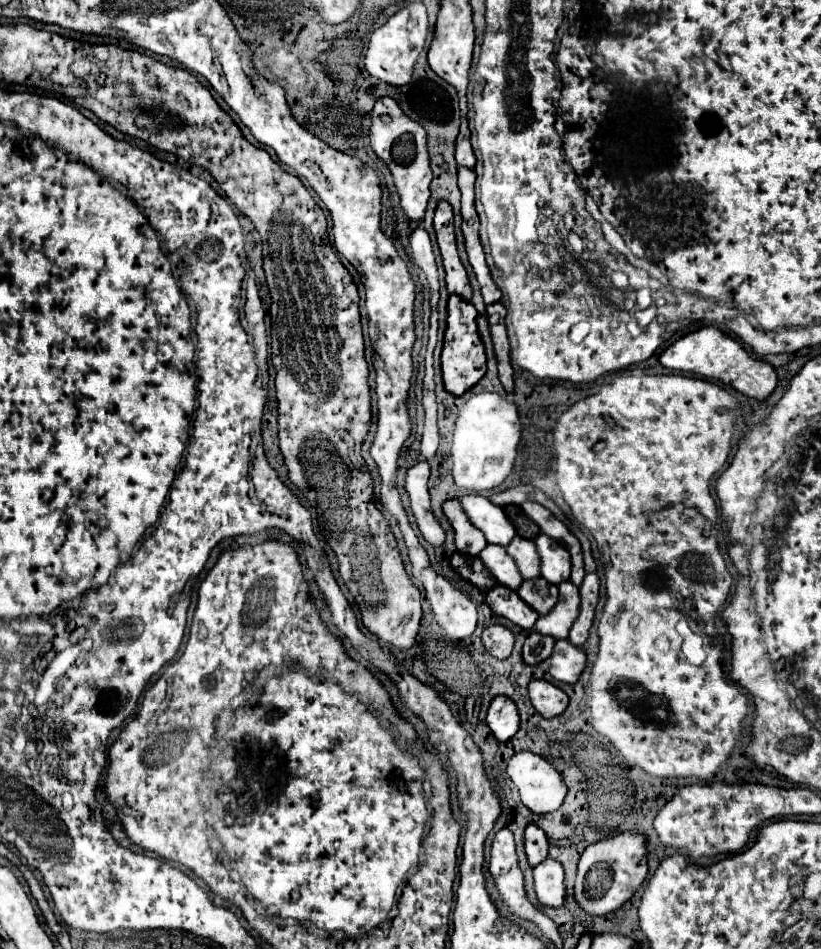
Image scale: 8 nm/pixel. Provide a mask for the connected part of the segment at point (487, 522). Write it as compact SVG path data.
M469 494L463 496L459 502L467 512L469 520L473 522L473 526L477 526L485 534L489 544L507 546L513 540L515 536L513 524L505 518L503 510L495 506L489 498L481 494Z

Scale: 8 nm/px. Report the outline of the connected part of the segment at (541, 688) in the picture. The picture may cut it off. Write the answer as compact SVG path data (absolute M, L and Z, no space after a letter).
M531 680L529 698L531 698L533 708L543 718L559 716L567 708L567 702L569 702L569 696L547 680Z

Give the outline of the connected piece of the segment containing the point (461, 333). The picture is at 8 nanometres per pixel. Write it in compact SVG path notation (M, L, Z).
M451 294L447 310L449 310L449 318L447 318L447 330L445 330L445 344L441 352L443 384L451 394L461 396L467 390L471 390L487 370L485 368L485 346L477 332L477 322L475 322L477 310L471 302L465 302L461 296Z

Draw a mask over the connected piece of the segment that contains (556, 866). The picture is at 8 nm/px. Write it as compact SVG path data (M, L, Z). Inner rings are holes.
M545 858L539 866L533 868L533 876L539 902L545 906L563 906L565 902L563 866L553 858Z

